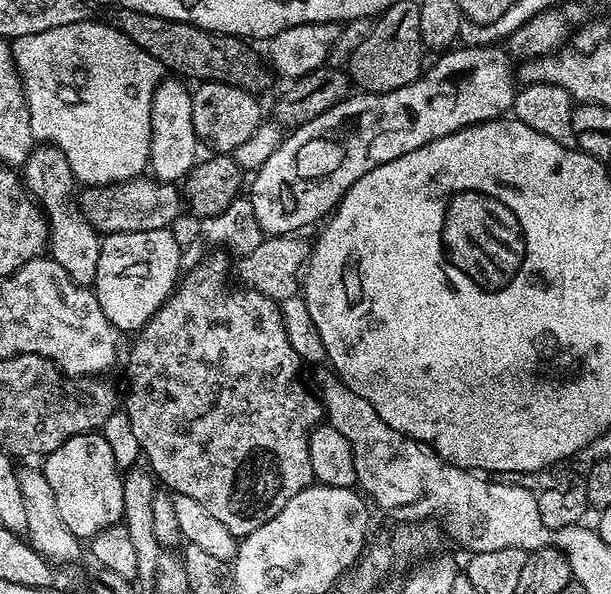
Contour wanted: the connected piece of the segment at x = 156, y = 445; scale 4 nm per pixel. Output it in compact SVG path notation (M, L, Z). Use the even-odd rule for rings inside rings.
M211 257L204 265L199 265L191 274L184 276L178 282L177 288L164 301L163 305L149 318L146 325L138 330L135 342L131 345L131 354L127 357L127 405L125 412L132 423L133 434L137 437L142 456L147 457L146 464L152 474L160 482L163 481L172 494L183 494L201 503L213 519L225 523L229 531L236 539L248 537L257 527L269 523L281 507L312 484L311 464L309 463L309 447L307 438L311 430L316 428L321 421L321 401L314 392L303 386L299 378L301 362L297 351L293 351L293 345L289 343L289 335L283 326L283 314L280 306L272 299L261 295L250 287L238 287L239 289L227 289L227 261L223 257Z

